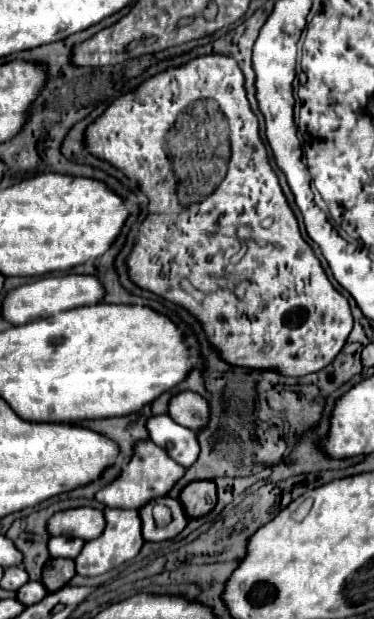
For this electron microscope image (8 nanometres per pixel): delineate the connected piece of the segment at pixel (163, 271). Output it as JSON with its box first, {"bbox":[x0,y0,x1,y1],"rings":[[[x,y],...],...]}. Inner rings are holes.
{"bbox":[84,54,352,378],"rings":[[[202,54],[188,60],[186,64],[150,76],[134,92],[116,98],[108,110],[86,128],[84,144],[92,156],[110,162],[128,178],[136,180],[140,190],[150,200],[150,214],[156,216],[140,226],[134,248],[126,258],[130,280],[136,286],[188,310],[202,324],[206,338],[218,356],[230,366],[272,370],[282,376],[300,378],[326,368],[338,356],[352,330],[352,312],[348,300],[330,284],[326,272],[320,266],[320,260],[300,236],[298,220],[290,210],[288,200],[280,188],[280,180],[268,162],[266,146],[260,138],[258,118],[254,112],[252,118],[236,116],[246,108],[246,104],[244,74],[238,68],[238,62],[226,54]],[[204,98],[214,98],[230,122],[232,158],[228,164],[228,174],[218,190],[214,190],[214,194],[204,202],[190,206],[190,210],[182,210],[174,190],[170,160],[166,158],[166,150],[162,150],[162,142],[166,130],[170,130],[178,114],[182,114],[194,100]],[[264,218],[274,220],[270,230],[260,228]],[[182,282],[192,284],[192,288],[202,292],[202,296],[194,298],[182,288]],[[240,282],[246,282],[244,296],[236,296],[234,292]]]}

